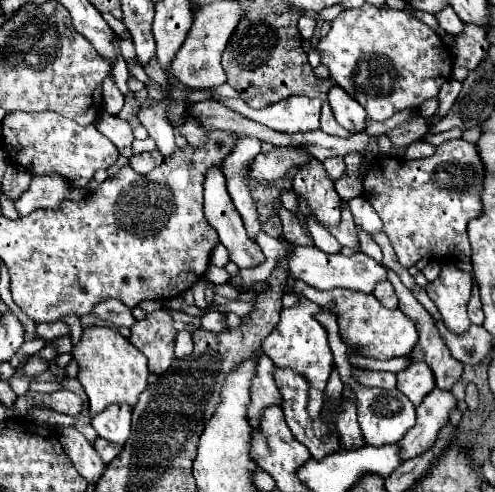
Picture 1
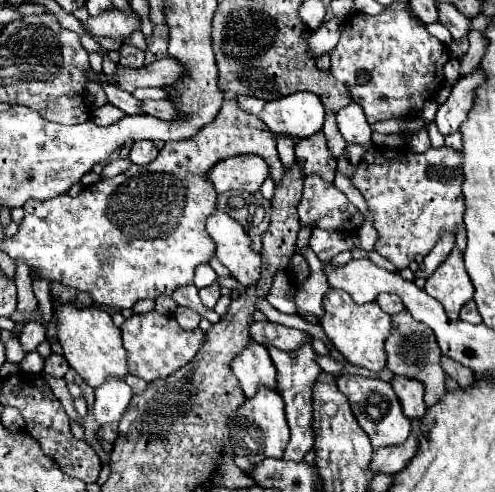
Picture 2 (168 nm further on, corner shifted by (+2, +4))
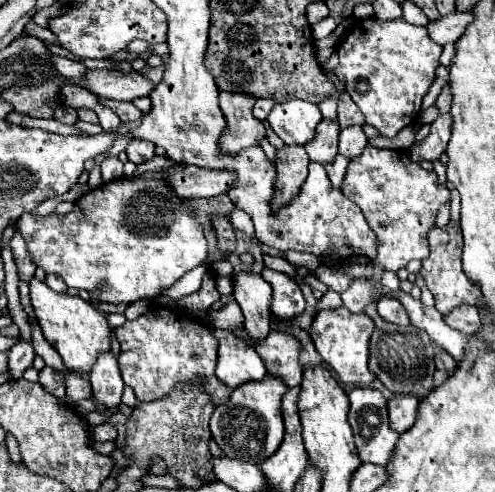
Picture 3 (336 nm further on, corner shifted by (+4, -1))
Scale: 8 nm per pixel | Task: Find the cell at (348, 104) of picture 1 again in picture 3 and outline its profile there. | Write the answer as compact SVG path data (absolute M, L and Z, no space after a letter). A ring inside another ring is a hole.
M350 125L340 129L340 155L354 159L362 153L366 145L368 145L368 137L364 135L360 125Z

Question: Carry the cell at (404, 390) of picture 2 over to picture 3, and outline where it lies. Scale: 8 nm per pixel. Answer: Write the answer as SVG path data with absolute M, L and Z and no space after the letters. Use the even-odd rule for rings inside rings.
M396 395L388 401L388 413L390 413L390 425L394 431L404 433L410 427L414 427L418 417L418 399L414 395Z

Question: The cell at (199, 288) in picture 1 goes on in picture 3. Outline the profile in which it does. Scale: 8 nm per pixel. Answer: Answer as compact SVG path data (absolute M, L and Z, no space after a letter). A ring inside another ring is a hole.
M212 329L212 335L220 343L216 377L224 385L236 389L248 381L262 381L266 377L264 361L246 341L224 329Z

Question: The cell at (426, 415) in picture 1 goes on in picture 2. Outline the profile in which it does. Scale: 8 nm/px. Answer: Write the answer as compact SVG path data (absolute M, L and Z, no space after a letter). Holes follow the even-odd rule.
M420 420L412 422L412 434L406 442L398 446L386 446L386 448L376 448L372 454L372 470L374 474L396 474L400 472L416 454L418 450L418 440L420 440Z

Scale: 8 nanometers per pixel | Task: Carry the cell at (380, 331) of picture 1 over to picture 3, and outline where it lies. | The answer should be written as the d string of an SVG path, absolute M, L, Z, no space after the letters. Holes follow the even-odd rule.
M344 305L336 309L322 309L316 313L312 327L308 329L320 357L338 373L338 379L348 385L368 385L376 379L376 375L368 369L368 349L370 337L374 333L374 321L366 313L350 313Z

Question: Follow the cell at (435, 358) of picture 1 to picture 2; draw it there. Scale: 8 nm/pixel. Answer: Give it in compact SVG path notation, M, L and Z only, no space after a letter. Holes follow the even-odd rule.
M406 310L392 316L392 328L400 334L400 336L390 336L384 344L384 352L386 352L386 368L396 374L396 376L406 376L406 378L416 378L424 384L424 402L426 406L436 404L442 394L446 392L444 386L444 370L440 366L440 348L436 346L436 336L432 334L432 330L428 330L428 326L416 322Z

